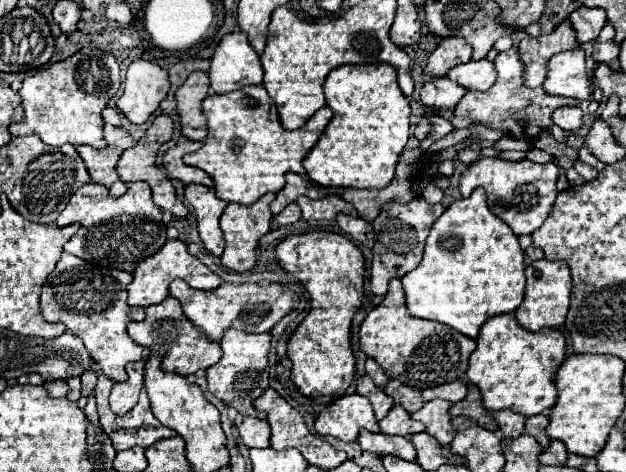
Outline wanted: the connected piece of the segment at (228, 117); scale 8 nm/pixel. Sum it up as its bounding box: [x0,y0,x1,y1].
[184,85,330,205]

